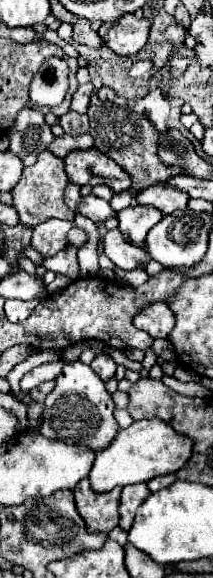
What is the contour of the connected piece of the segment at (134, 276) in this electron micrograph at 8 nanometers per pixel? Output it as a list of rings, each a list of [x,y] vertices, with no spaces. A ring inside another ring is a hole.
[[[139,266],[137,269],[134,269],[133,271],[127,272],[115,267],[113,271],[115,277],[121,277],[122,279],[125,279],[125,281],[127,281],[132,287],[141,286],[149,279],[145,268],[141,266]]]

